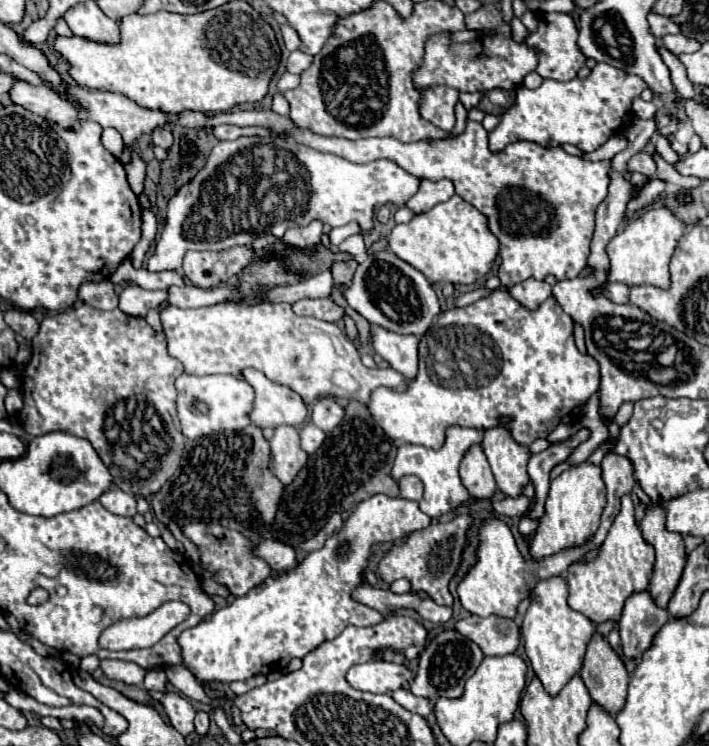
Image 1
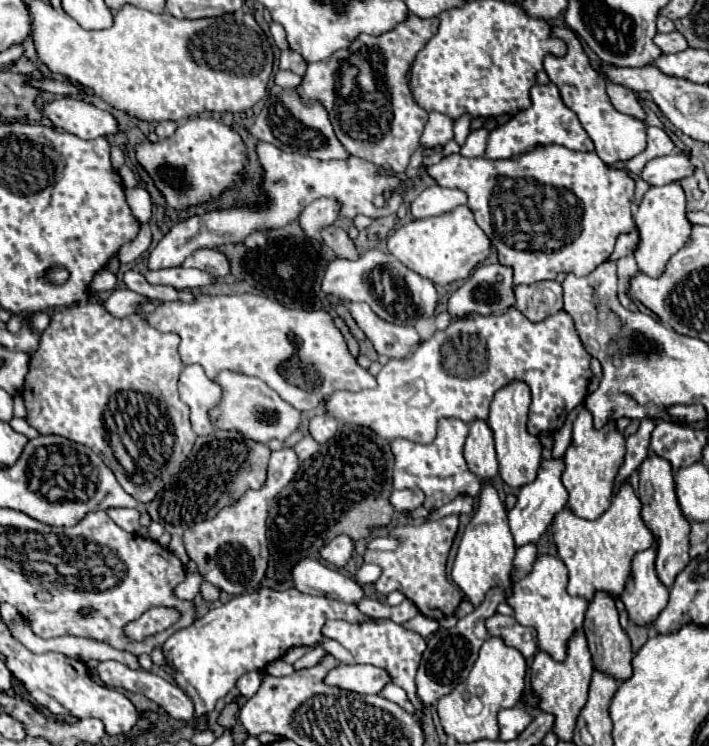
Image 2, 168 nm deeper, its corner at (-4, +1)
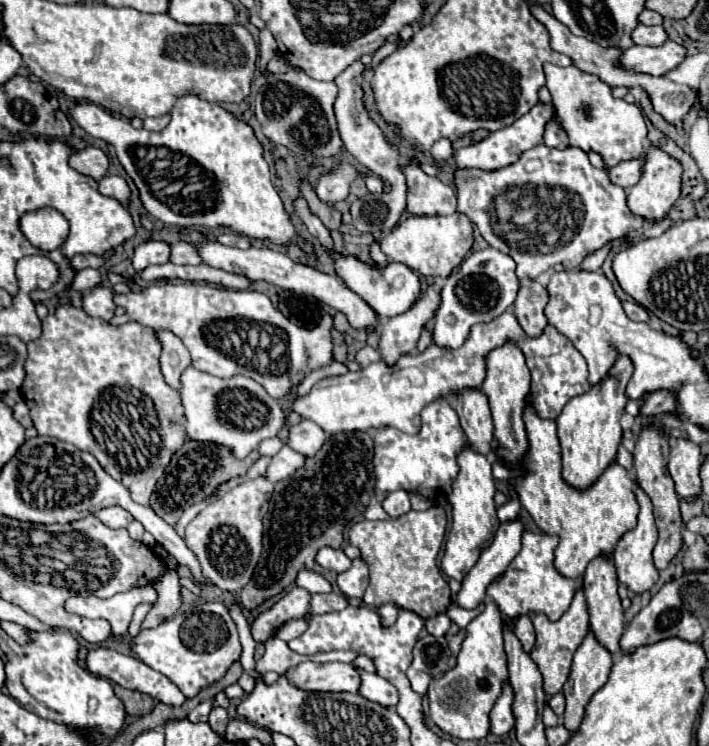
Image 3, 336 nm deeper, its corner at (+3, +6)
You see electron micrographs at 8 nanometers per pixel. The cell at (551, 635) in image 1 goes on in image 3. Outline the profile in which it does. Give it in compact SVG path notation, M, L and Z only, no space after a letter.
M524 529L522 535L522 549L512 559L512 563L506 567L506 571L500 575L498 581L492 581L486 589L488 597L500 607L500 611L506 617L512 615L532 615L532 613L544 613L550 621L556 621L562 617L562 613L570 607L572 597L578 589L576 579L568 579L560 575L554 567L554 549L558 547L556 535L548 533L534 533L530 529Z

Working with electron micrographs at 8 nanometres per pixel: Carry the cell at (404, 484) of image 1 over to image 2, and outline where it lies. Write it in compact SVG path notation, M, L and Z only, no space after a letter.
M393 490L391 494L391 504L397 512L405 512L405 510L413 510L417 506L423 504L423 492L419 490Z

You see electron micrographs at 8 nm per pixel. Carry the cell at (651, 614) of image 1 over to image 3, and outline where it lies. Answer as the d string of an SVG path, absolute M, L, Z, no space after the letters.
M636 487L634 493L636 493L636 501L640 505L638 523L632 531L626 531L620 537L620 541L616 543L612 555L614 555L614 565L616 565L616 571L618 571L618 581L624 583L632 593L644 593L644 591L650 591L650 587L658 581L658 569L652 563L652 549L656 545L658 531L656 531L656 525L654 525L650 497L640 487Z

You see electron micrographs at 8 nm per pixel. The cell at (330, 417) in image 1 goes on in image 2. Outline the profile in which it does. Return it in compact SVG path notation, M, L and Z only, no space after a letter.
M319 414L315 418L311 418L309 422L309 434L319 442L327 442L335 432L337 432L337 426L339 422L333 418L333 416L327 416L327 414Z

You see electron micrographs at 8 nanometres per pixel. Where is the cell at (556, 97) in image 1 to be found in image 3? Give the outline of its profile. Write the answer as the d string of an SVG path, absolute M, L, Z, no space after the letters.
M538 103L536 107L532 107L532 111L524 117L520 117L516 123L512 123L510 127L506 129L500 129L496 133L490 133L490 137L482 139L480 143L476 145L470 145L470 147L464 147L464 149L458 149L454 151L452 159L456 163L456 169L482 169L482 171L496 171L496 169L502 169L506 165L512 165L518 161L518 157L540 145L542 143L542 135L544 135L544 127L546 123L556 115L554 107L552 105L544 105L544 103Z

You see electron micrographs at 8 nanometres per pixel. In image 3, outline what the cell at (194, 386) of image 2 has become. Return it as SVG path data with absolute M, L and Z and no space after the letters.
M158 329L154 331L156 339L162 345L162 353L160 353L160 371L164 375L164 381L178 389L178 377L180 373L190 365L190 355L188 349L184 347L184 343L168 329Z

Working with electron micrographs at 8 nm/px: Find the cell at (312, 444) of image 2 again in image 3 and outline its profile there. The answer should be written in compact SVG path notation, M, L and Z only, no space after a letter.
M284 445L284 447L278 451L278 455L272 457L272 461L270 461L264 477L266 477L268 481L272 481L272 483L278 483L278 481L286 479L288 475L294 475L302 465L304 465L304 455L296 453L296 451L290 449L288 445Z

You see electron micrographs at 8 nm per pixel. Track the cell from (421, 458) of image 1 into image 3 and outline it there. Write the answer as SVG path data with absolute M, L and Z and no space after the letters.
M436 399L420 413L422 427L416 435L406 435L394 427L380 427L374 433L374 477L378 491L404 489L408 493L420 493L436 503L442 503L452 491L452 481L458 475L456 455L464 445L464 431L460 427L456 411L446 399Z

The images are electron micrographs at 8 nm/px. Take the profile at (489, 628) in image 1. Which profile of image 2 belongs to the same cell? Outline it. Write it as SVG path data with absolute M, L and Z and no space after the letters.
M493 614L485 620L489 636L499 636L507 646L517 648L525 658L537 652L537 634L533 628L521 626L513 616Z

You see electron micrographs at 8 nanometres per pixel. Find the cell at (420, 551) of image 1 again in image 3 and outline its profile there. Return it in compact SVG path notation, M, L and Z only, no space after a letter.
M442 507L428 511L410 511L398 519L360 521L350 529L350 543L360 549L360 557L370 569L370 585L362 601L370 607L394 603L400 609L418 613L422 619L444 613L450 603L448 581L440 575L436 557L446 531L446 513Z

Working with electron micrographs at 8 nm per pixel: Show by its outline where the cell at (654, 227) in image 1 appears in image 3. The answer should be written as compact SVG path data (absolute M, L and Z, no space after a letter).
M650 147L648 151L642 153L644 157L644 167L642 167L642 177L640 181L630 189L628 193L628 207L632 213L642 215L646 221L656 221L656 219L664 219L664 215L668 213L668 209L676 203L676 199L680 197L680 177L682 177L682 165L678 159L670 157L666 151L662 151L660 147Z

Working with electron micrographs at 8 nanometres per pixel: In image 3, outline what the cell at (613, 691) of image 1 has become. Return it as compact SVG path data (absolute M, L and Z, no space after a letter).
M600 555L592 559L592 563L588 563L584 571L584 595L590 611L590 629L596 633L598 641L610 653L620 653L618 641L624 633L624 609L618 597L618 579L616 579L616 567L612 563L612 555Z

